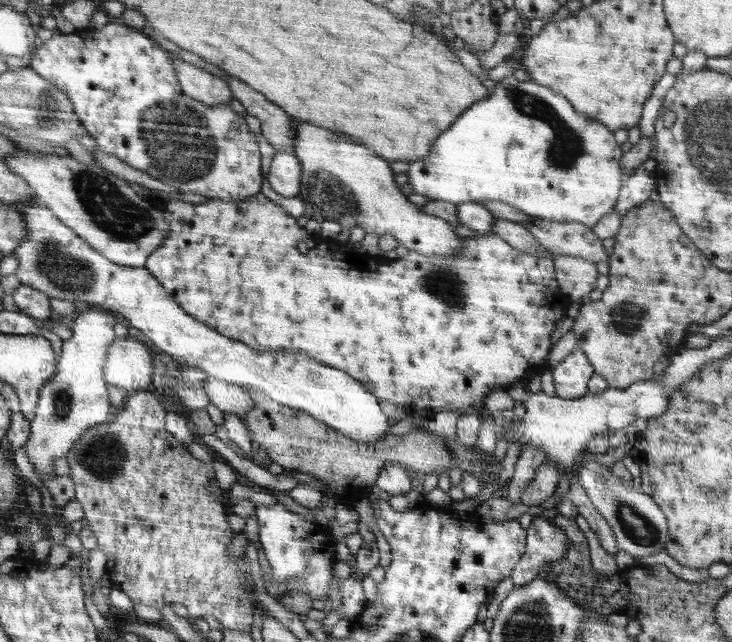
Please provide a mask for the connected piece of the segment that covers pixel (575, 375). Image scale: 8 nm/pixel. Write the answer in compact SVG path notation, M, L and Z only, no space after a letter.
M582 349L574 352L551 368L556 394L563 399L579 399L586 394L595 369Z

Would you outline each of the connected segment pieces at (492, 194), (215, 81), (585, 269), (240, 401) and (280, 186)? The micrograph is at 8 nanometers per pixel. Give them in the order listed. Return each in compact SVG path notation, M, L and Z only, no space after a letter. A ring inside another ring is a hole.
M514 75L501 79L496 83L495 89L489 96L474 103L472 108L468 108L468 112L464 112L464 116L460 116L460 120L456 124L452 124L452 128L448 132L444 132L444 136L440 136L440 140L436 140L436 148L434 148L434 158L430 154L430 158L411 162L407 170L408 184L412 186L412 190L416 194L422 194L431 199L445 200L454 204L467 202L480 202L486 200L501 200L506 204L519 208L522 212L530 216L540 217L558 222L581 222L594 228L603 216L612 212L618 192L620 192L620 180L622 180L621 169L622 150L614 140L614 134L607 125L600 121L592 120L592 117L576 112L575 107L568 102L562 94L554 92L548 85L538 84L535 81L520 82Z
M172 53L170 57L175 64L178 79L183 83L183 91L204 104L218 106L228 104L233 98L227 82L206 72L205 68L196 67L196 64L188 63L181 59L178 53Z
M556 255L554 265L559 288L571 303L585 301L589 292L596 288L600 274L592 261L570 255Z
M208 377L204 381L203 389L209 402L222 412L236 413L243 417L254 408L254 401L249 397L245 386Z
M276 150L267 175L274 192L284 197L298 196L302 188L302 161L294 152Z

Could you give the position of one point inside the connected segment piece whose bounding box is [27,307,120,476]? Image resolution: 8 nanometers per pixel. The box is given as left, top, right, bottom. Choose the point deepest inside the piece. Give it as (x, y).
(75, 400)

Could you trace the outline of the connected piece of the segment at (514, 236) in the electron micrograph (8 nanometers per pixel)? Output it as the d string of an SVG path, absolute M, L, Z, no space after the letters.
M496 218L494 230L499 237L503 237L508 244L522 252L532 253L538 256L552 255L524 228L523 224Z

